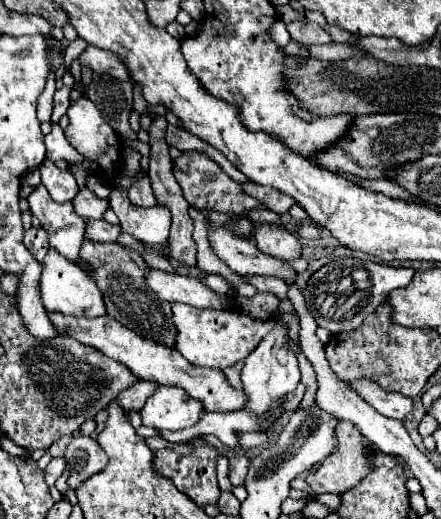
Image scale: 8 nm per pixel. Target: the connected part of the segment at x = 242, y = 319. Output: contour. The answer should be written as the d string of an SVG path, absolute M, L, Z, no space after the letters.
M173 304L173 320L177 326L177 348L195 366L225 370L245 360L257 342L273 328L275 320L255 320L239 310L197 310L185 304Z

